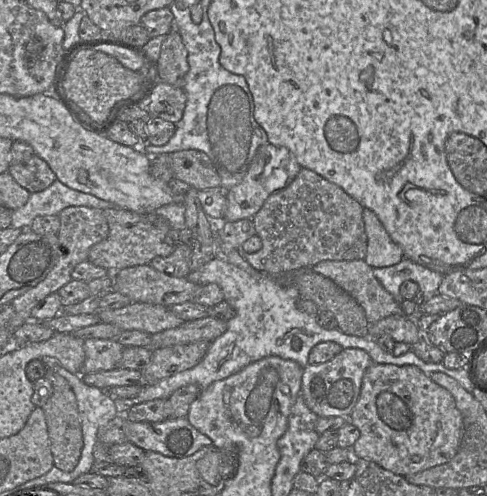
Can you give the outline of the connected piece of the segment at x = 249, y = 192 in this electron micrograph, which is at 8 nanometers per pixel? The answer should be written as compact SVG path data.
M270 143L258 148L242 181L226 192L226 209L223 221L234 222L252 217L262 208L272 193L288 186L297 176L301 166L295 155L286 147Z

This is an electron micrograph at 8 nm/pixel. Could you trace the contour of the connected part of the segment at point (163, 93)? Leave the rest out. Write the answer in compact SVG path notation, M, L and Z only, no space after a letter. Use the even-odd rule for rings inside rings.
M157 80L144 104L152 118L161 118L175 124L183 116L186 93L183 88Z

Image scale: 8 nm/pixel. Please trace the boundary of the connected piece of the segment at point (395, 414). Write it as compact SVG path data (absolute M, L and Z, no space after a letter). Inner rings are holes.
M373 363L369 366L364 372L360 395L349 422L360 431L358 440L351 448L352 458L373 461L403 477L449 462L458 452L464 434L462 415L451 393L414 365Z

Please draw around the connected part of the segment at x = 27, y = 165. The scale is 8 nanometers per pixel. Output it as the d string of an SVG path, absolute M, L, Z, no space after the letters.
M36 154L26 162L11 164L7 172L30 193L47 189L57 179L48 163Z

